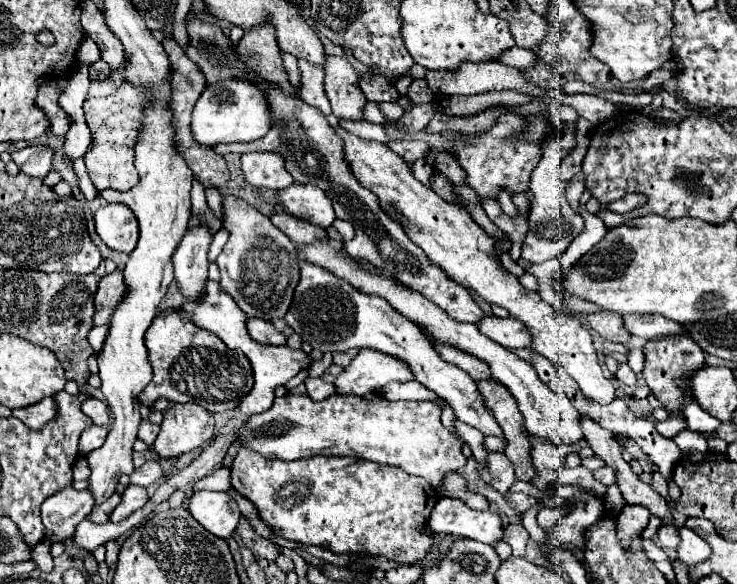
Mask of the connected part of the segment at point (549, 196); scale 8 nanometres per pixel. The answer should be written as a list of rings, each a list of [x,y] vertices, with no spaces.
[[[565,124],[565,134],[557,140],[547,142],[545,154],[531,174],[529,190],[533,192],[533,202],[529,212],[529,232],[525,236],[523,250],[521,250],[521,256],[527,262],[545,262],[551,258],[559,258],[563,250],[567,250],[567,246],[581,234],[585,226],[583,216],[569,206],[565,192],[561,190],[561,180],[557,176],[559,164],[567,154],[573,152],[573,148],[575,148],[575,124]]]

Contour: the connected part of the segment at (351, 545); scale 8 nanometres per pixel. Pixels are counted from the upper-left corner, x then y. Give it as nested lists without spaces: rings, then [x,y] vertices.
[[[241,446],[233,464],[231,464],[231,486],[245,498],[249,498],[261,520],[269,526],[269,528],[279,528],[283,538],[287,538],[287,528],[289,528],[289,538],[303,542],[303,544],[315,544],[315,546],[323,546],[327,550],[333,550],[335,554],[353,554],[353,552],[369,552],[371,556],[385,556],[391,560],[399,560],[405,564],[413,564],[417,560],[423,560],[429,552],[429,548],[433,546],[433,538],[429,534],[423,534],[421,528],[425,526],[435,502],[437,502],[437,494],[435,490],[431,490],[431,486],[427,486],[427,482],[419,476],[411,476],[403,470],[399,470],[397,466],[379,466],[375,462],[363,462],[357,458],[345,458],[345,456],[309,456],[309,458],[301,458],[301,460],[293,460],[293,462],[283,462],[283,460],[269,460],[263,454],[251,450],[249,446]]]

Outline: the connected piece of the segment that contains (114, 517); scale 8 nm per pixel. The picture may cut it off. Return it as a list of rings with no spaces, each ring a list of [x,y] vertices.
[[[127,486],[119,506],[111,512],[109,520],[111,522],[119,522],[119,520],[127,518],[131,512],[135,512],[137,508],[141,508],[145,502],[147,502],[147,490],[145,488],[141,488],[141,486]]]

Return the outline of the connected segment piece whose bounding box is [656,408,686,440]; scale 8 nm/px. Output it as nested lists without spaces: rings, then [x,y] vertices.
[[[681,408],[675,410],[671,416],[669,416],[665,421],[660,422],[656,425],[657,431],[665,438],[673,439],[673,436],[686,428],[686,423],[681,417]]]

